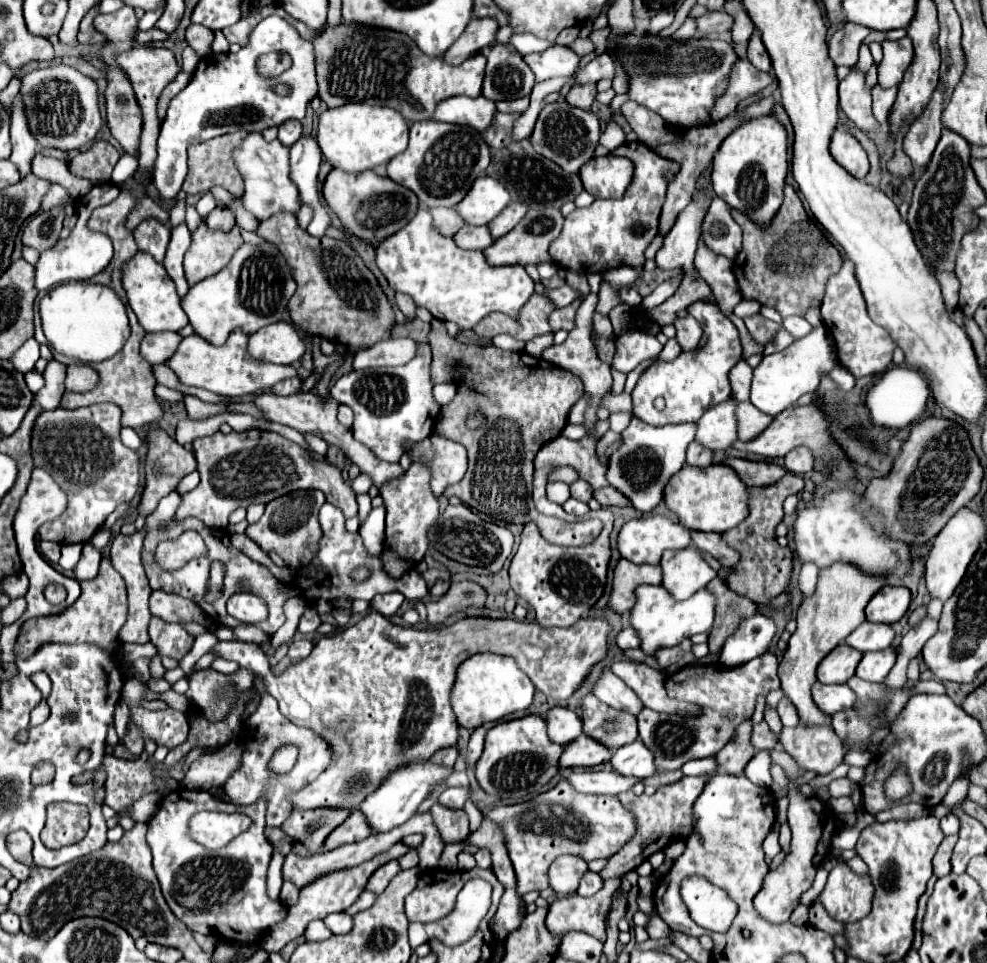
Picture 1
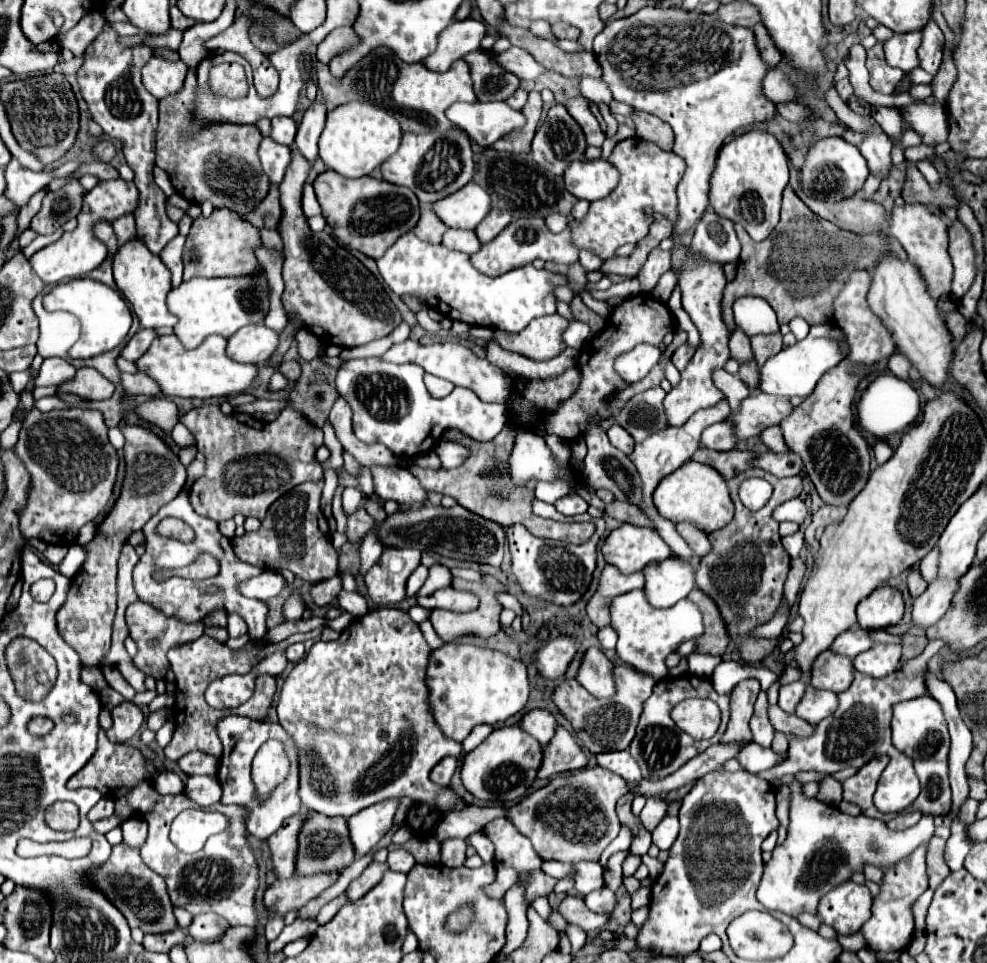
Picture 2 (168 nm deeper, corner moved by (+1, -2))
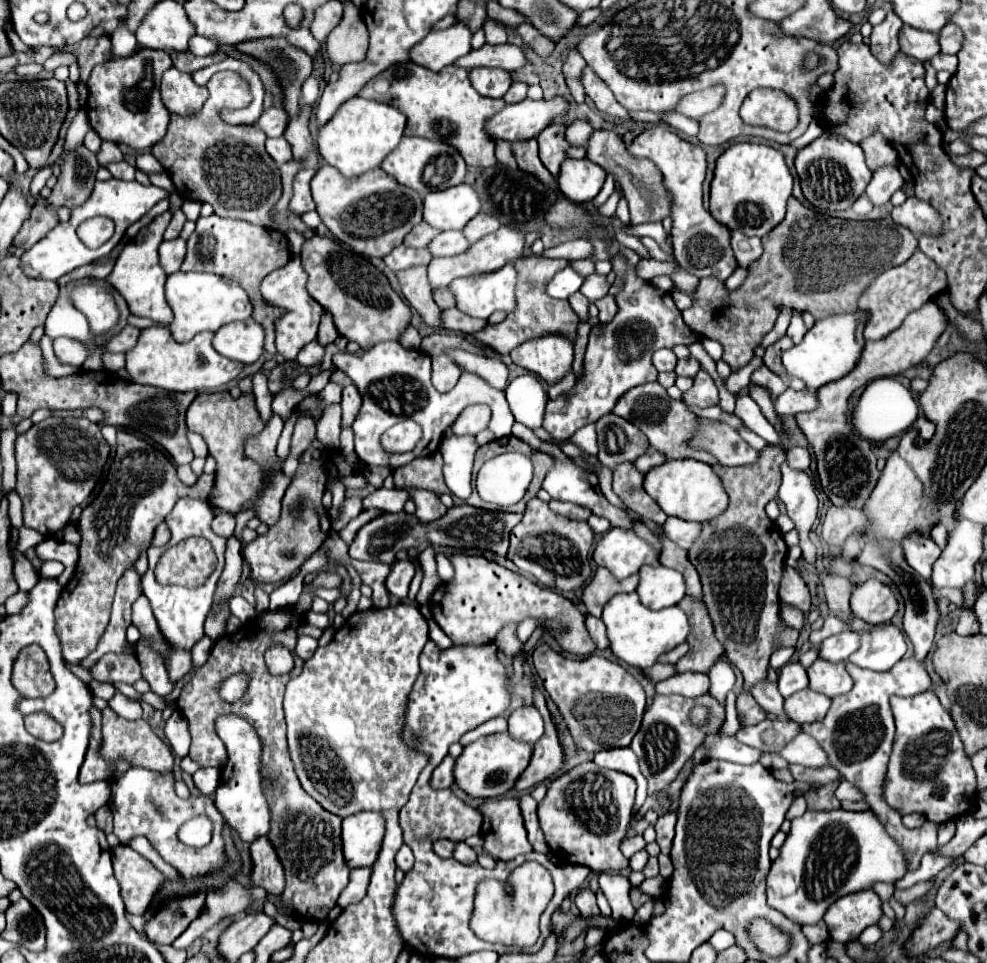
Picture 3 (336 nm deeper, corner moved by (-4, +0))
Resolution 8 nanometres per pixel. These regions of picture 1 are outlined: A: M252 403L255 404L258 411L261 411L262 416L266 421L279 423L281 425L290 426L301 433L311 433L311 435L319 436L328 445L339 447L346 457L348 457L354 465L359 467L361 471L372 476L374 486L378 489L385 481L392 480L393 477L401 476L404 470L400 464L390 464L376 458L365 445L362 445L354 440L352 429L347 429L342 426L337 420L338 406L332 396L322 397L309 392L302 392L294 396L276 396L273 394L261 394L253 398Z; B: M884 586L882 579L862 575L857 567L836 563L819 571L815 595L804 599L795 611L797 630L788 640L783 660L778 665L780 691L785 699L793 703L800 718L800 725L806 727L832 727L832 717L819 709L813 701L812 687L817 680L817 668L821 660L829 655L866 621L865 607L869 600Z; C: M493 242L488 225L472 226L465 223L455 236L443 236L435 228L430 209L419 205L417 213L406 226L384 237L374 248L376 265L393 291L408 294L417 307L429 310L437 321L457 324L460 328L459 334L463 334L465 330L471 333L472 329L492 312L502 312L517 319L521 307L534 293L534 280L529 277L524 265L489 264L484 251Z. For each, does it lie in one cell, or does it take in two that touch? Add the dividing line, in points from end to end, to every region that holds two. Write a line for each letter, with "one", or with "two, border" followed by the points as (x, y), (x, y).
A: one
B: one
C: two, border (453, 237), (455, 242), (464, 249), (481, 249), (483, 251)

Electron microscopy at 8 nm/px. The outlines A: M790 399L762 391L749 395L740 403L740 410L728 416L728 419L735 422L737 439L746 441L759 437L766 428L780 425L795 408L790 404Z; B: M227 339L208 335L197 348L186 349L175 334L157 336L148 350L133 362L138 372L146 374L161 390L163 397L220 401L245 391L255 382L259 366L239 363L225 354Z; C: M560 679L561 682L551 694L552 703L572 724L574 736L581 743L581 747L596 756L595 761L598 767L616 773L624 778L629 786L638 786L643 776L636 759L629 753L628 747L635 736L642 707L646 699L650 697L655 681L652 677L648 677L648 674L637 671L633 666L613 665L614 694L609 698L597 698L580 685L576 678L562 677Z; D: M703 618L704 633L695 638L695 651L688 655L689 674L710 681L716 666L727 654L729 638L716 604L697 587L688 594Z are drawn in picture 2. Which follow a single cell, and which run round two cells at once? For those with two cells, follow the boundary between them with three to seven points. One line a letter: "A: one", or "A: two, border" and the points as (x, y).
A: one
B: one
C: two, border (627, 749), (606, 751), (595, 755)
D: two, border (694, 651), (709, 654), (723, 657)

